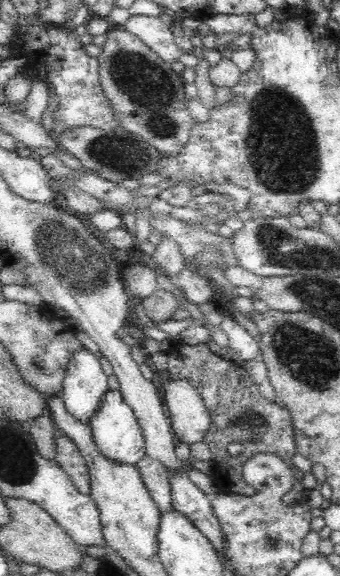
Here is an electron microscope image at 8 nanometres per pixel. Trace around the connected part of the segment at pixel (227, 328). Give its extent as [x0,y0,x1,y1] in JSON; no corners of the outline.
[220,315,262,360]

